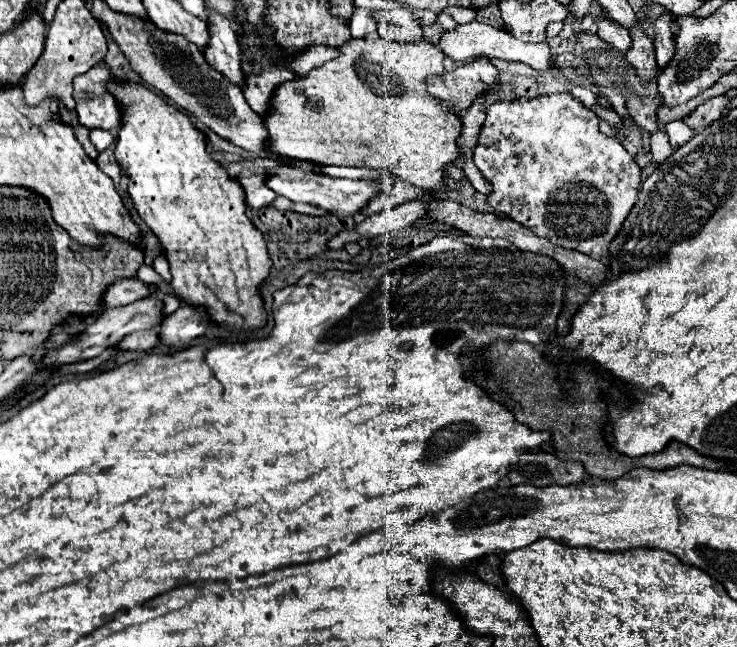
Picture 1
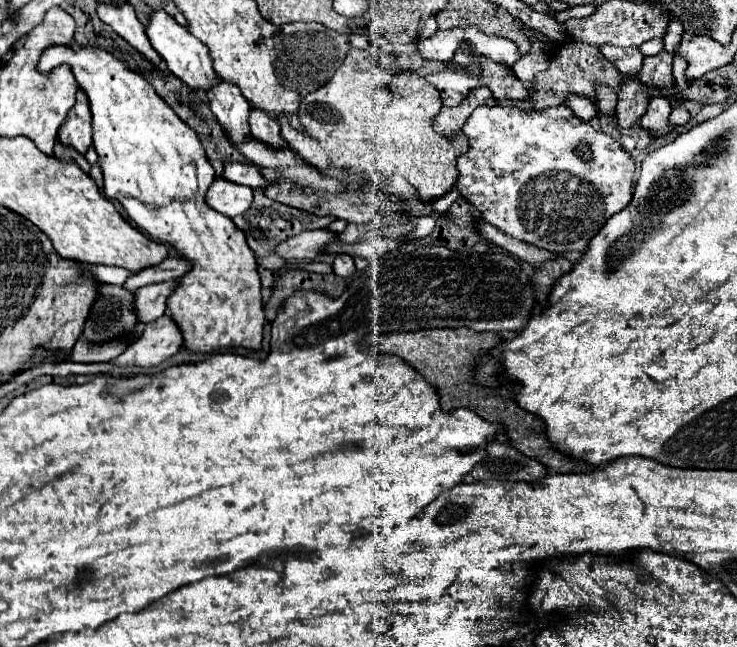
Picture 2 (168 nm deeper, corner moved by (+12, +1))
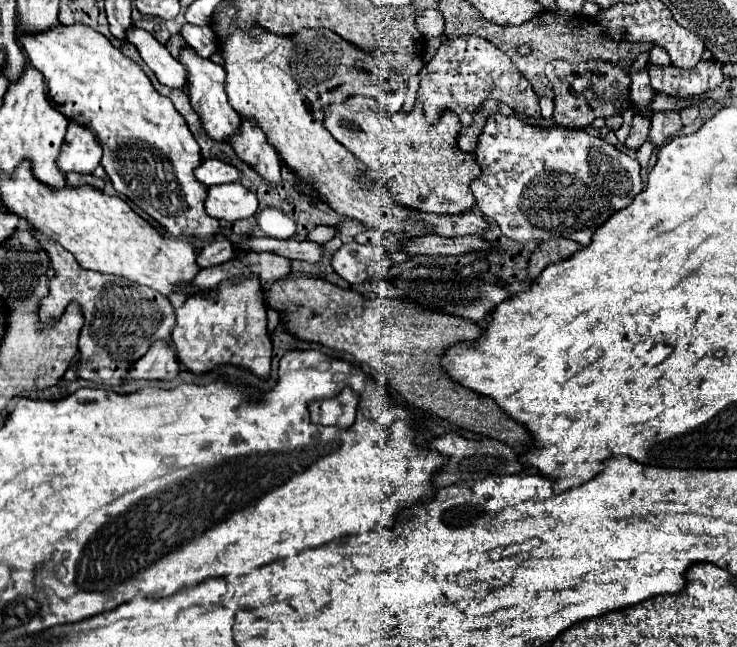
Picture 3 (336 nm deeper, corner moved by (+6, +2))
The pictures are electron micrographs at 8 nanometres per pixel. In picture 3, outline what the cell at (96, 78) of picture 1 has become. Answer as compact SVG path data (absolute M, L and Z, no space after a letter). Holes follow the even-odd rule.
M70 124L66 130L66 138L60 146L58 154L58 168L62 174L92 174L94 168L100 164L102 148L96 142L96 136L80 126Z

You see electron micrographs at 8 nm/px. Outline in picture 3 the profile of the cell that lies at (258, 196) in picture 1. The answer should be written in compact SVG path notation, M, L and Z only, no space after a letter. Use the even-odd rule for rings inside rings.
M222 184L208 188L208 216L216 220L236 222L250 218L258 210L258 200L242 184Z

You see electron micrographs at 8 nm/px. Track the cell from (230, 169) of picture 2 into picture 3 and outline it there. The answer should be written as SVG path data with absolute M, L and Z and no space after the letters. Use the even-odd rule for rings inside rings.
M202 160L202 164L194 170L194 176L198 178L198 182L202 182L204 186L214 186L214 184L228 184L228 182L238 182L240 178L240 170L234 168L232 164L226 164L222 160Z

